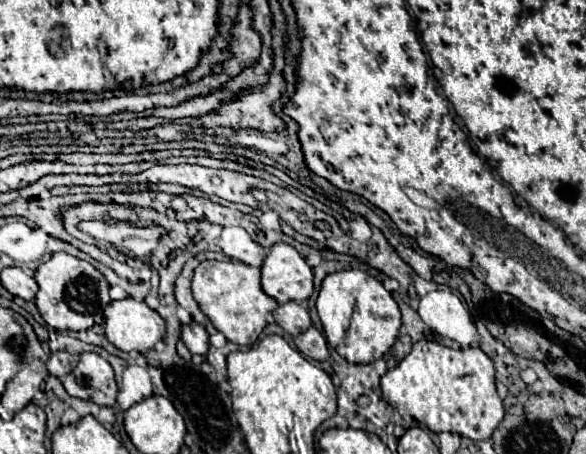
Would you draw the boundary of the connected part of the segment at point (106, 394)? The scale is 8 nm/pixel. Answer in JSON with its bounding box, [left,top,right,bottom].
[61,353,117,405]

